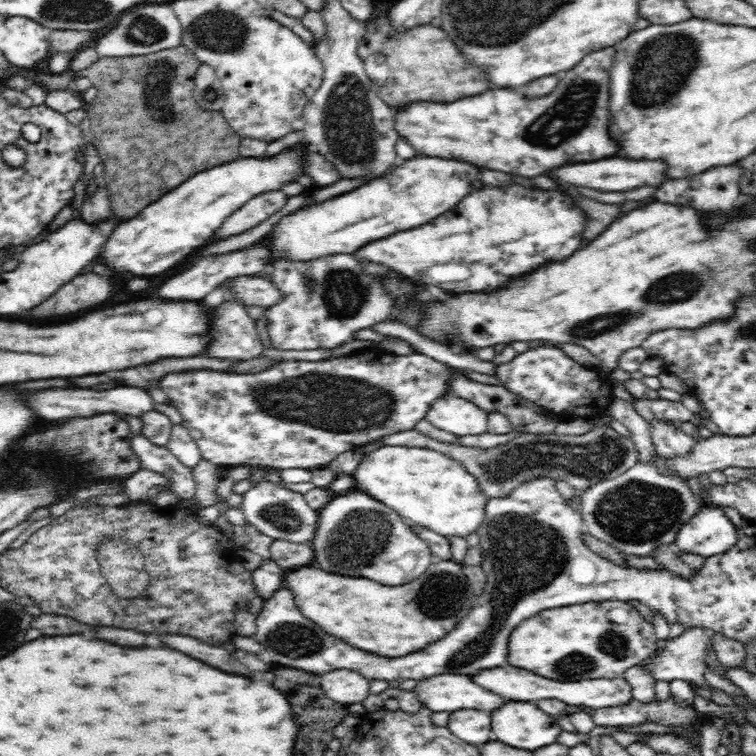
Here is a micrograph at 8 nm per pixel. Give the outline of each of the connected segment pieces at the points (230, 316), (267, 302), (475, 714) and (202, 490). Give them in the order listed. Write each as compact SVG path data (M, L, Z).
M222 304L216 308L214 346L208 356L244 361L259 357L264 352L255 320L238 304Z
M236 276L230 282L234 282L232 291L240 297L240 301L244 301L247 306L256 305L261 307L274 306L284 300L282 291L270 281L270 279L252 277L251 276Z
M458 709L448 717L447 729L460 740L479 747L494 741L495 734L491 730L491 712L482 709Z
M203 458L191 468L196 482L195 500L201 508L217 504L216 485L220 480L218 478L218 467L213 462Z

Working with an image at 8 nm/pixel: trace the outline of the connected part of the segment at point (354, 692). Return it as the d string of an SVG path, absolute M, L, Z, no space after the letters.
M334 670L320 676L325 695L344 705L364 702L370 694L370 681L353 670Z

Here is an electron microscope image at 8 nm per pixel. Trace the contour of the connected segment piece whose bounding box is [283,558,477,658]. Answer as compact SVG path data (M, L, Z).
M452 558L433 562L414 584L402 588L378 586L362 578L332 576L314 568L286 571L283 586L294 590L302 614L348 644L382 656L406 656L448 636L474 608L477 597L464 576L462 564Z

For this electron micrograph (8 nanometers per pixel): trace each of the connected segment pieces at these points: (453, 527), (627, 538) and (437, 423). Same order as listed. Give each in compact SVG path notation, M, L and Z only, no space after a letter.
M382 446L372 452L364 455L364 460L358 464L358 468L352 472L351 477L354 479L355 489L358 489L382 504L390 506L396 510L400 516L406 516L412 520L412 524L426 526L439 535L462 536L474 532L482 522L485 515L485 506L487 503L486 494L480 489L477 479L466 472L456 460L448 455L444 456L442 452L436 452L430 448L408 448L404 446Z
M637 462L621 476L583 490L580 493L579 510L581 518L584 520L585 529L593 536L594 540L611 544L620 554L651 557L658 546L672 545L679 528L682 528L682 525L696 514L699 506L694 506L693 502L688 482L680 483L680 481L660 475L651 462L644 462L644 464Z
M448 392L432 403L424 419L443 432L476 436L487 432L488 416L477 404Z

